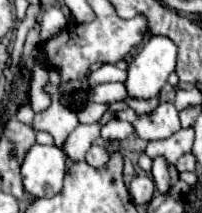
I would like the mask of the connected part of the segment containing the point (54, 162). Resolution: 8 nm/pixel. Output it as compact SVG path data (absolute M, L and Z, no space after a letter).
M33 145L21 165L25 191L33 197L53 197L63 187L65 177L65 153L61 147Z

